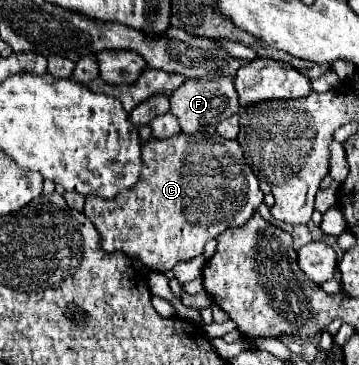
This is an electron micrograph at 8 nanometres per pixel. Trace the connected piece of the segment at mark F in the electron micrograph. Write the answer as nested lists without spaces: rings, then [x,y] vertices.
[[[217,74],[209,80],[199,80],[199,82],[183,82],[177,90],[173,90],[171,98],[171,112],[179,118],[181,130],[191,134],[191,132],[215,132],[215,126],[219,122],[223,122],[225,118],[231,118],[233,114],[237,114],[241,110],[237,94],[235,94],[235,84],[233,84],[233,76],[225,76],[225,74]]]

